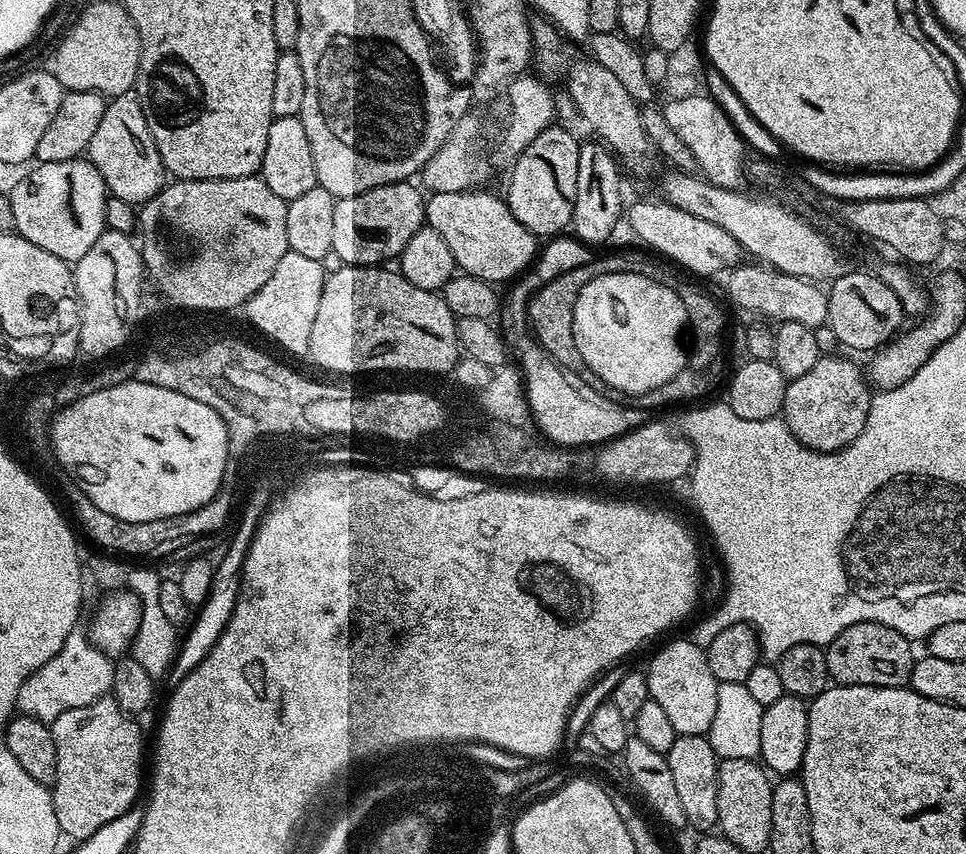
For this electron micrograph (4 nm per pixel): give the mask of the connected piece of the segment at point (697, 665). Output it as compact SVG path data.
M695 639L672 640L665 648L660 648L652 656L652 661L646 667L648 677L648 695L662 711L670 717L677 736L702 736L707 734L714 722L714 710L718 710L718 694L720 693L721 681L714 678L714 670L710 670L708 653Z

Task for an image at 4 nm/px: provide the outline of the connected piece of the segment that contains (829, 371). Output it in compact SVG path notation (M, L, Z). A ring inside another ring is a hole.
M836 354L821 355L820 360L814 362L814 367L806 374L802 374L802 378L787 381L782 409L782 419L794 434L794 438L818 453L838 452L850 442L854 442L854 438L858 438L858 434L862 434L862 430L866 426L866 418L872 405L873 393L868 392L870 384L865 373L863 376L856 369L855 364L846 357L832 355Z

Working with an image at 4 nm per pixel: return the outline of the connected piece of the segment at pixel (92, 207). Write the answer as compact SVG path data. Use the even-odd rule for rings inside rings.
M87 158L37 163L29 176L11 189L10 197L19 236L34 242L34 246L42 246L42 250L54 254L59 260L80 260L82 254L86 254L86 250L90 250L90 246L94 246L94 242L98 242L98 238L106 231L105 216L110 193L104 185L102 174Z

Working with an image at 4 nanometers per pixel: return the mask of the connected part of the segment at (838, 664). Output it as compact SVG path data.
M873 620L854 622L854 626L846 626L846 630L824 648L828 675L836 684L903 688L911 681L912 667L917 662L912 648L913 641L890 626Z

